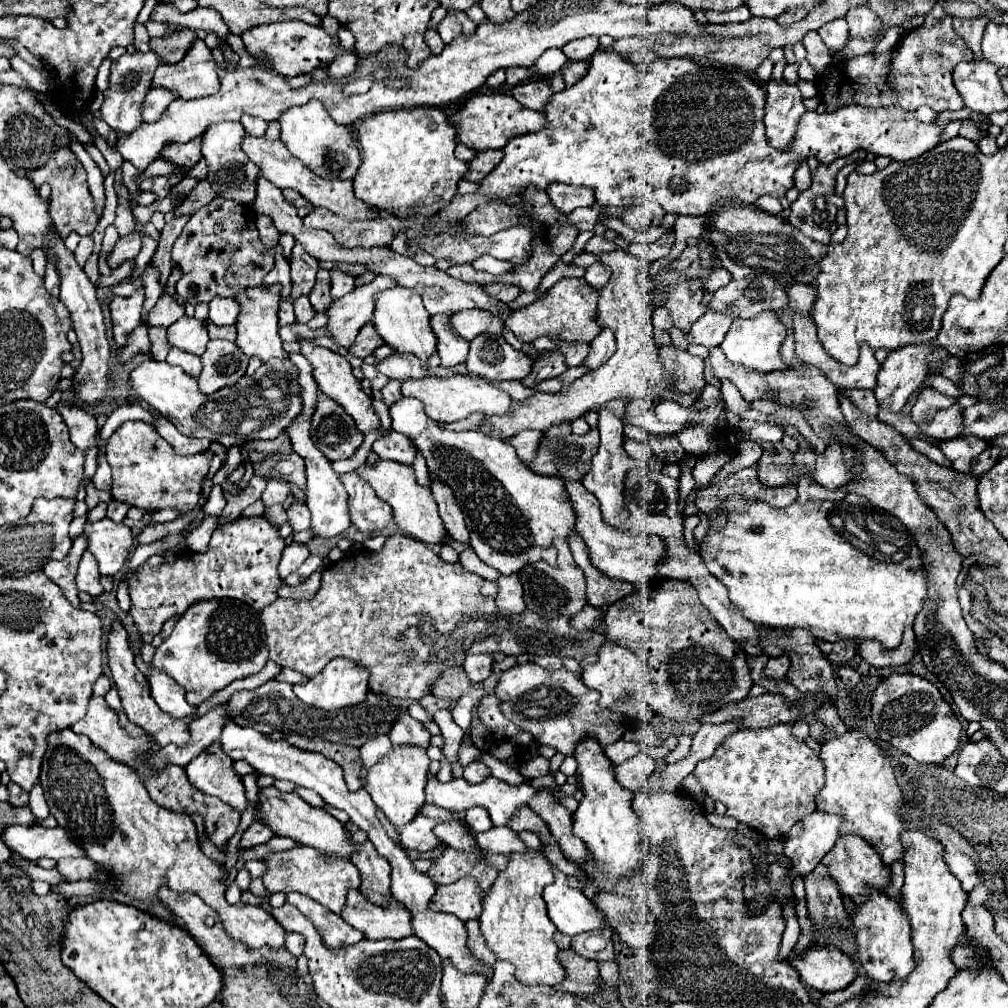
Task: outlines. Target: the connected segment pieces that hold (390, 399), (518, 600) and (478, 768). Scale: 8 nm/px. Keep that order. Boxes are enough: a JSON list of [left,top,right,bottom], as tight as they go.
[[382,380,402,406],[496,574,526,614],[464,762,490,784]]

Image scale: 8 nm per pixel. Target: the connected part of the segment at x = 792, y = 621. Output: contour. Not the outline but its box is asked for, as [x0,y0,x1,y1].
[698,494,928,648]

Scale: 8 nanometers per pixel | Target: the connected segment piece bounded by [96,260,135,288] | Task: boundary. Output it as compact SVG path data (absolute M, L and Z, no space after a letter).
M134 260L123 262L117 269L112 270L109 276L99 274L99 279L96 284L97 288L108 287L115 285L131 276L135 267Z

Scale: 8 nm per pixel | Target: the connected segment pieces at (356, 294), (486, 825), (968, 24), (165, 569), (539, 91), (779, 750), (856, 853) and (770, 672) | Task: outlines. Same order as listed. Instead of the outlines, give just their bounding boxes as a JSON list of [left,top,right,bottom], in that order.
[[326,276,396,350],[464,808,494,832],[954,18,988,58],[128,516,286,634],[510,80,554,112],[694,723,825,838],[822,834,890,904],[766,654,790,680]]

